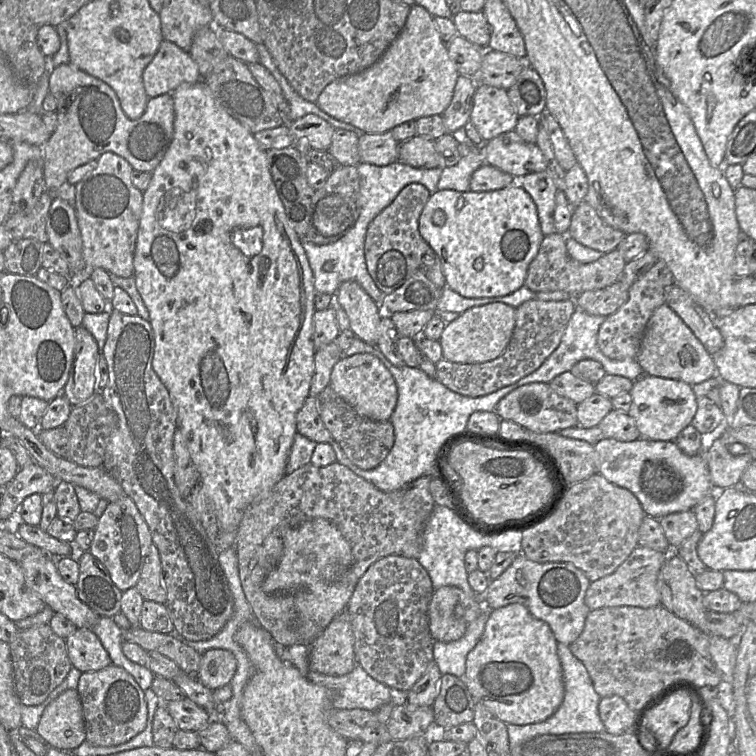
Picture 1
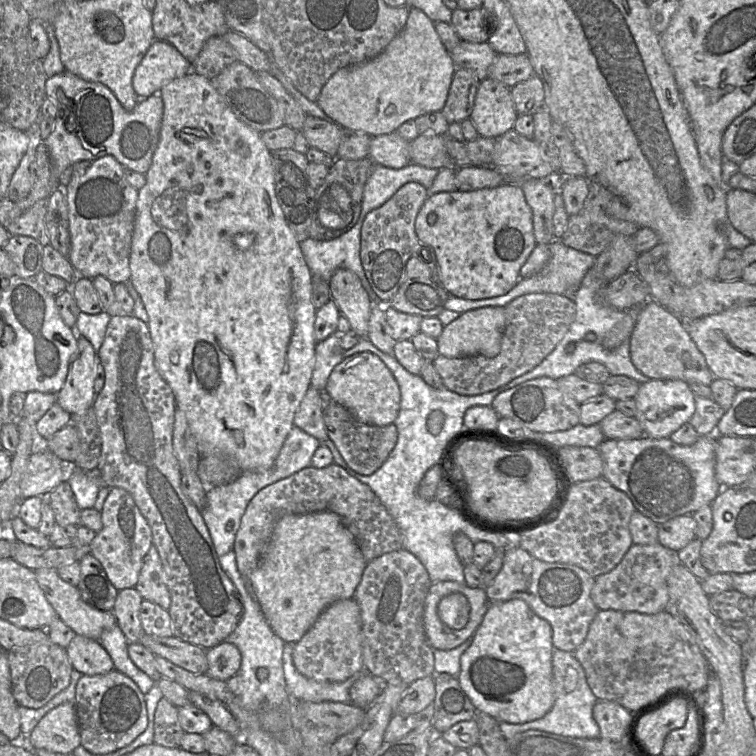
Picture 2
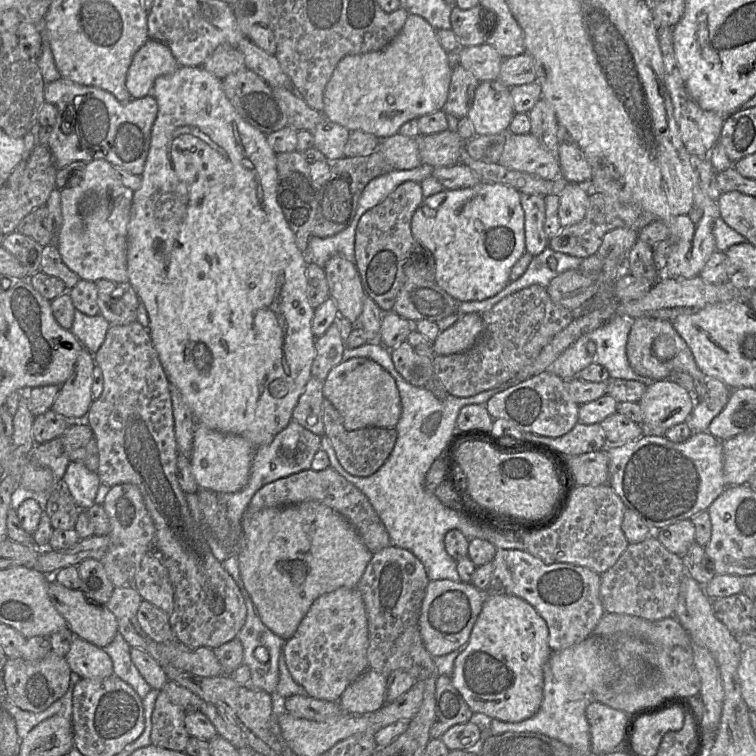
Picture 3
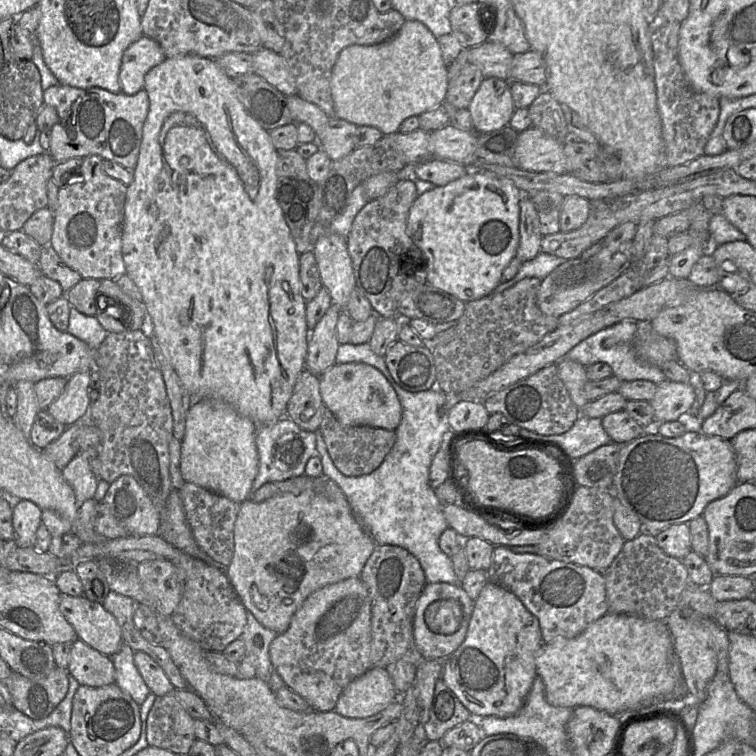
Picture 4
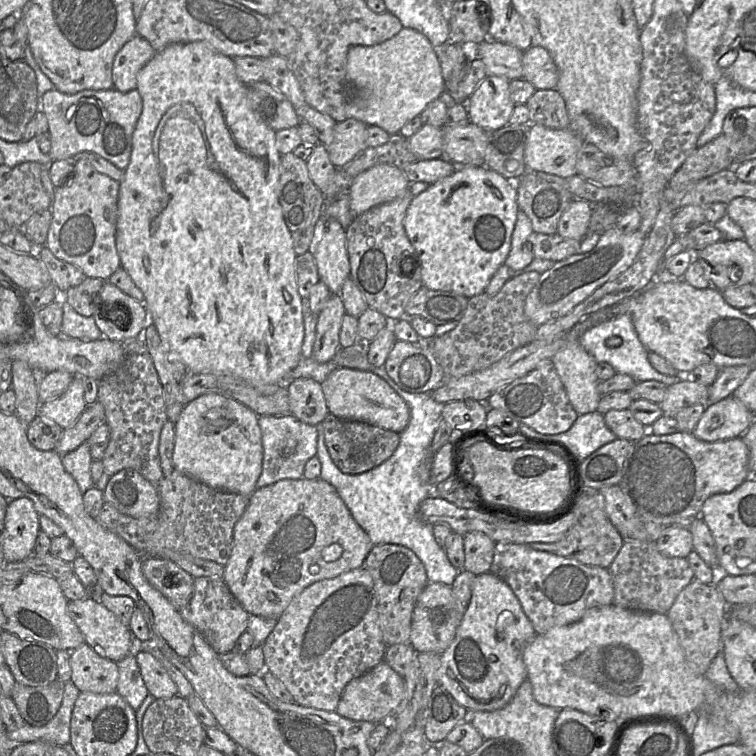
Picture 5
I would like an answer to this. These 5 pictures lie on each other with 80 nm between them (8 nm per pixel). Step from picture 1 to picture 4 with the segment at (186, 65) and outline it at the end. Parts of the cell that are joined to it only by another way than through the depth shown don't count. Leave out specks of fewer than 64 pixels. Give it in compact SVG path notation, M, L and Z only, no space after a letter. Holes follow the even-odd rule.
M141 36L123 53L119 71L121 92L133 95L143 90L146 73L165 59L166 56L156 41Z

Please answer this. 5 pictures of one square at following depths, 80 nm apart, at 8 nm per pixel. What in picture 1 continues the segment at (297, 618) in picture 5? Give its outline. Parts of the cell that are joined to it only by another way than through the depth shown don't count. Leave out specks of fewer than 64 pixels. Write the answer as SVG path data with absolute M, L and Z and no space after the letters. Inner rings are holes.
M349 613L336 616L309 647L309 667L323 675L343 676L355 668L355 639Z

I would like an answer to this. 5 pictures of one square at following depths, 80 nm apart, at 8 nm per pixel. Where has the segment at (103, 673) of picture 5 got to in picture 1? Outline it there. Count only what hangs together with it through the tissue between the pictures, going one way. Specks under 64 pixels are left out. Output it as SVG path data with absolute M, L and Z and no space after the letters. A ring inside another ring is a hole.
M77 628L65 639L69 660L82 673L104 669L112 664L101 641L88 628Z

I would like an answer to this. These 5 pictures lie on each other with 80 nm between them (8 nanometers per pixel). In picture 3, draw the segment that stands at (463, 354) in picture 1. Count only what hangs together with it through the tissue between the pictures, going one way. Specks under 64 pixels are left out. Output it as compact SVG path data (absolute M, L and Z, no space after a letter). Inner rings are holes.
M482 313L464 314L454 325L439 333L433 341L433 351L439 356L465 352L478 342L483 329Z

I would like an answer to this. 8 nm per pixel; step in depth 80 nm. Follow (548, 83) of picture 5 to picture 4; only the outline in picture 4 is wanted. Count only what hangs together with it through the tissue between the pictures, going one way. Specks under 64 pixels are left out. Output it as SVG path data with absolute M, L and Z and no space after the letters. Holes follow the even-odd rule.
M532 49L514 55L510 66L509 81L544 87L546 70L541 55Z

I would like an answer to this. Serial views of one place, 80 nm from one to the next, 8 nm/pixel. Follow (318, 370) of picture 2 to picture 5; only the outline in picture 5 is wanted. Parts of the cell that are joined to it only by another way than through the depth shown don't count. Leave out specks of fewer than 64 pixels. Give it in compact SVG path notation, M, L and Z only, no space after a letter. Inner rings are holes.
M331 294L324 308L318 315L316 336L312 359L318 363L333 360L340 348L339 332L343 316L346 314L339 294Z

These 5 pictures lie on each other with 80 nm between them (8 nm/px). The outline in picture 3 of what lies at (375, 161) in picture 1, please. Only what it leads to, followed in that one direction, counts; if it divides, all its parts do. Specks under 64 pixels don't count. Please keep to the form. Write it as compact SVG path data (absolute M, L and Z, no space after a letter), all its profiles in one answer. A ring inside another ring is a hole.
M396 133L380 140L376 150L379 150L396 170L409 170L422 164L417 138Z

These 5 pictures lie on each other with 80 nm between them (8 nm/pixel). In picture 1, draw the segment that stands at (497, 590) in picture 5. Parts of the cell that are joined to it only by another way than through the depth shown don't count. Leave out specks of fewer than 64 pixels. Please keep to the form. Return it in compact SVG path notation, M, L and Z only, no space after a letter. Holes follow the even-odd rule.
M520 603L490 611L483 635L468 653L464 681L476 703L481 703L506 724L527 725L545 721L563 702L565 687L562 666L557 654L557 641L550 626L535 618Z

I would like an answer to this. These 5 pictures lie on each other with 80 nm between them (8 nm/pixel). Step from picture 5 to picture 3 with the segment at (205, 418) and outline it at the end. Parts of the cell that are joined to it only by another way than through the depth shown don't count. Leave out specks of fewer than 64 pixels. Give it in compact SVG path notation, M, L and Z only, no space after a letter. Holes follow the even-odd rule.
M196 423L190 463L197 484L218 494L240 491L248 483L255 450L242 436L221 433Z

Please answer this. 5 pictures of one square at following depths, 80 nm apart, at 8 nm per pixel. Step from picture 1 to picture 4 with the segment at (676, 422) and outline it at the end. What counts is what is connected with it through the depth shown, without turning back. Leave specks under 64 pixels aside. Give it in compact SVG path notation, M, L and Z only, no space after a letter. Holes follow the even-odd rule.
M666 381L657 384L656 392L649 401L655 423L678 420L685 417L695 400L693 387L688 383Z

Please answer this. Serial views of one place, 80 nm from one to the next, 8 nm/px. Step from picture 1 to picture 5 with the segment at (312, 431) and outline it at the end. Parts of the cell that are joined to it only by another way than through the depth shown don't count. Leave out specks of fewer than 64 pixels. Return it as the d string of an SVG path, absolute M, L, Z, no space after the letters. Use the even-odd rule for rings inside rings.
M298 378L287 386L290 414L300 421L317 426L328 415L322 385L311 378Z

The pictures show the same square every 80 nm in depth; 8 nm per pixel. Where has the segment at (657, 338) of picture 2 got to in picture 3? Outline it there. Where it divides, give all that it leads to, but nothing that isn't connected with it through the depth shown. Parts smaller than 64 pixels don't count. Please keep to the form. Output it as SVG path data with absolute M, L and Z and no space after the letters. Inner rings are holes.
M651 317L634 319L628 335L626 355L631 368L638 375L654 381L668 378L672 371L688 373L694 380L694 403L707 397L705 385L707 376L698 368L690 348L673 327L672 321Z

